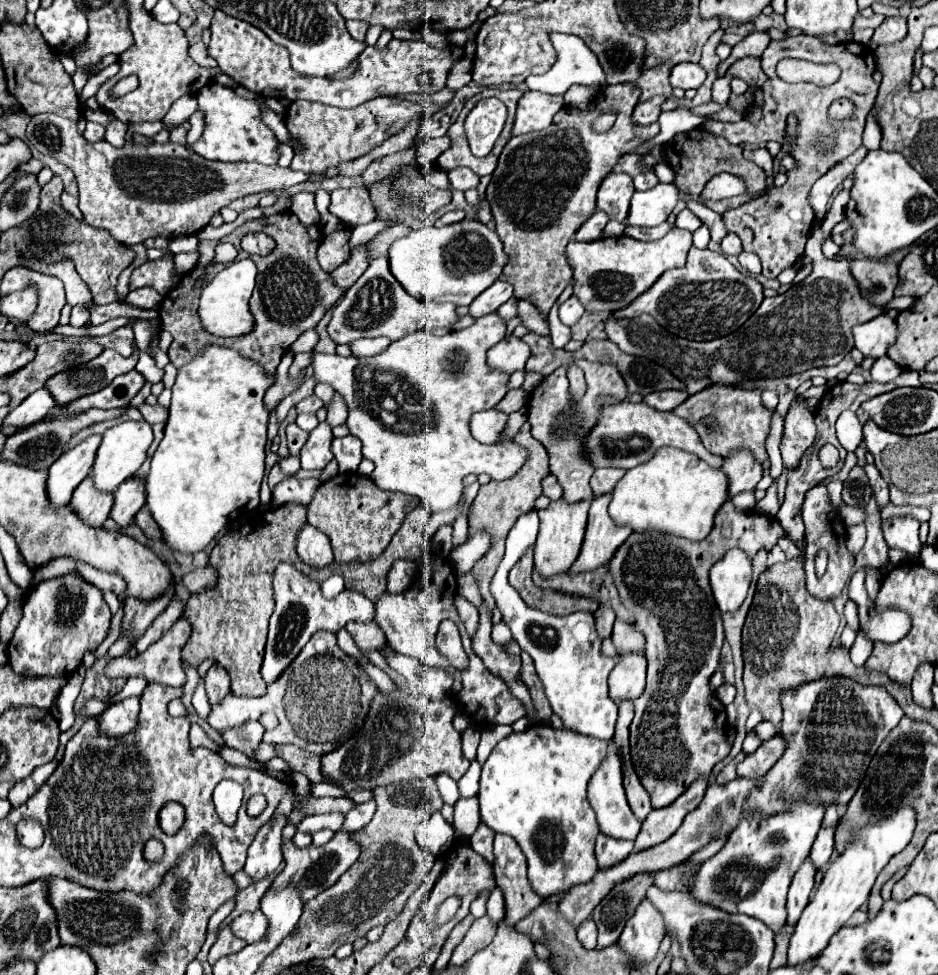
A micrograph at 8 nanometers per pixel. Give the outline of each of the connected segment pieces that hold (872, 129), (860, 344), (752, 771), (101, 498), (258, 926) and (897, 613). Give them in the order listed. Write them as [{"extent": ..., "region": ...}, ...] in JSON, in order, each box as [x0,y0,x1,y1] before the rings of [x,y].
[{"extent":[862,110,882,150],"region":[[[872,110],[866,118],[866,130],[864,130],[864,142],[862,144],[868,150],[876,150],[876,148],[880,148],[880,140],[882,140],[882,130],[880,130],[880,124],[876,122],[876,114]]]},{"extent":[852,312,898,358],"region":[[[886,312],[872,318],[870,322],[864,322],[860,326],[856,326],[852,332],[854,332],[856,348],[864,356],[872,356],[872,358],[884,356],[886,350],[894,344],[896,336],[898,336],[896,320],[888,318]]]},{"extent":[738,734,786,778],"region":[[[776,734],[772,740],[762,742],[762,746],[746,756],[746,760],[742,764],[738,764],[738,776],[744,778],[762,778],[772,764],[776,764],[776,760],[780,760],[780,756],[784,754],[786,748],[786,740],[782,734]]]},{"extent":[70,476,114,528],"region":[[[88,476],[76,490],[74,490],[74,496],[70,500],[70,506],[76,508],[78,516],[98,528],[106,522],[110,510],[112,510],[112,504],[114,504],[114,494],[110,492],[96,492],[94,484],[92,484],[92,476]]]},{"extent":[230,910,268,944],"region":[[[256,910],[256,912],[246,912],[242,916],[238,916],[232,924],[230,924],[232,932],[242,938],[244,942],[248,944],[254,944],[254,942],[260,942],[264,940],[266,936],[266,930],[268,930],[268,918]]]},{"extent":[848,568,912,644],"region":[[[860,568],[852,576],[850,586],[848,586],[848,596],[858,606],[860,630],[872,644],[876,644],[876,642],[896,644],[896,642],[900,642],[900,638],[904,638],[910,632],[912,620],[902,610],[892,610],[892,608],[884,610],[884,612],[876,610],[876,604],[868,598],[866,588],[864,588],[866,570],[868,568]]]}]

